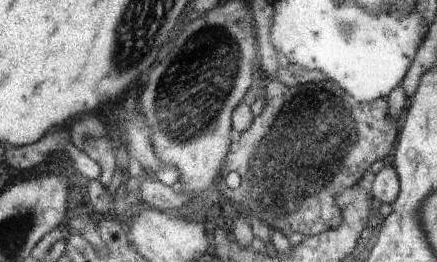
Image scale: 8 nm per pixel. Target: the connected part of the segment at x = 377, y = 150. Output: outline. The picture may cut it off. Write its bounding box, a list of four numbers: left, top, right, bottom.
[216,78,401,238]

